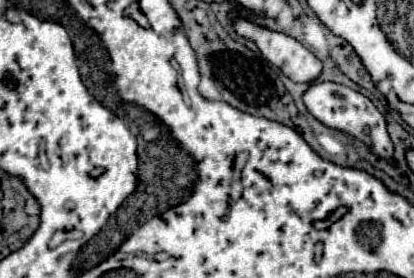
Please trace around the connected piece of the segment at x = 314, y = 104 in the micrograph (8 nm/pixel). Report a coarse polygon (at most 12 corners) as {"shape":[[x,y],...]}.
{"shape":[[314,82],[302,96],[322,124],[392,160],[386,120],[360,92]]}

